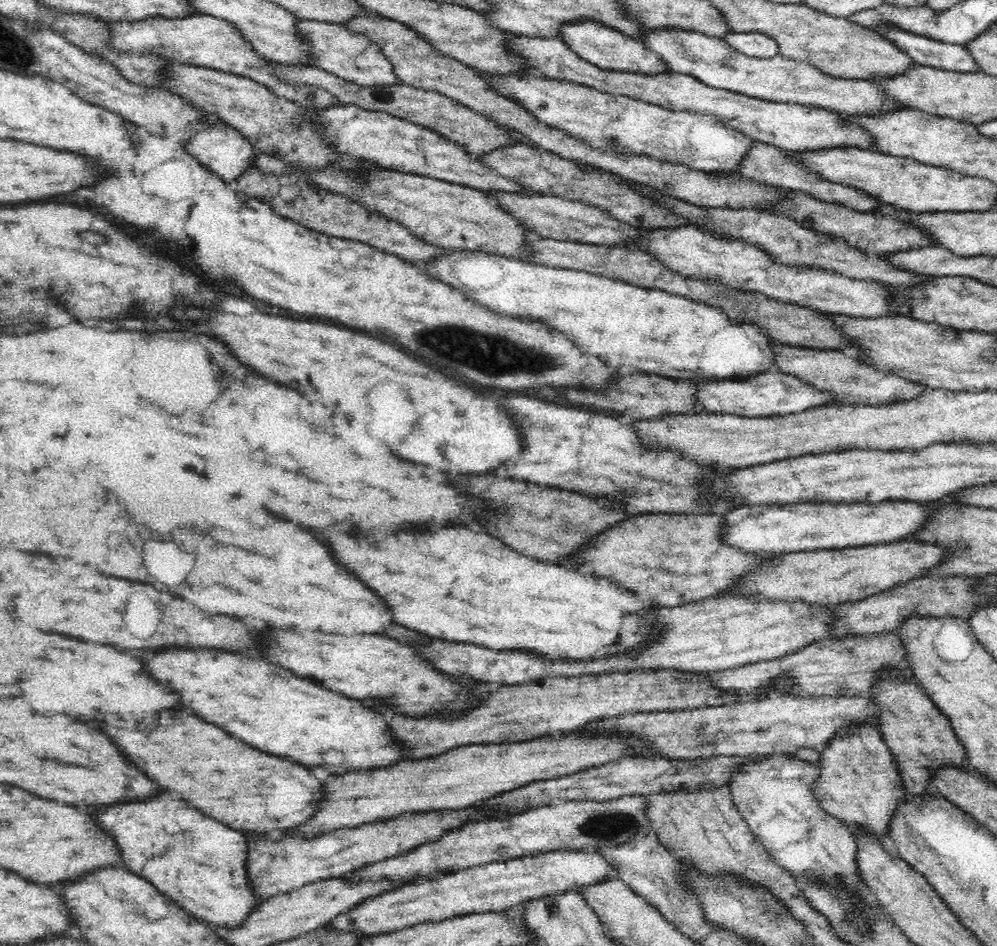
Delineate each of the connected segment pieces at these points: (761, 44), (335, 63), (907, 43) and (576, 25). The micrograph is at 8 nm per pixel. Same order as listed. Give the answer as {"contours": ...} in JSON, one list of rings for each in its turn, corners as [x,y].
{"contours":[[[[756,32],[728,33],[721,37],[740,53],[754,58],[772,58],[778,55],[779,43],[775,39]]],[[[298,18],[298,33],[310,40],[311,62],[314,66],[360,86],[398,85],[394,66],[384,57],[378,43],[372,43],[367,35],[356,34],[344,26]]],[[[876,25],[870,27],[870,30],[883,35],[885,39],[890,39],[915,64],[956,70],[960,73],[974,73],[979,70],[978,63],[963,45],[934,41],[933,38],[922,37],[920,34],[908,33],[904,29],[893,27]]],[[[582,20],[564,24],[559,29],[559,37],[567,43],[570,50],[580,55],[580,58],[601,69],[620,73],[656,74],[667,72],[667,65],[659,54],[652,52],[633,37],[606,25],[597,24],[595,21]]]]}

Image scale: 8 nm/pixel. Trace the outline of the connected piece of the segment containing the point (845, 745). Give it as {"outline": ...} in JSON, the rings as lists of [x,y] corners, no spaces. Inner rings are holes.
{"outline":[[[856,724],[854,728],[848,728],[846,732],[840,732],[829,742],[824,742],[821,747],[818,747],[818,751],[820,751],[820,758],[815,765],[820,771],[820,776],[818,784],[814,786],[814,795],[820,806],[849,827],[864,828],[870,836],[886,844],[885,839],[890,833],[891,818],[898,812],[898,806],[907,800],[908,795],[904,790],[903,779],[900,778],[892,751],[880,737],[880,731],[873,724]]]}

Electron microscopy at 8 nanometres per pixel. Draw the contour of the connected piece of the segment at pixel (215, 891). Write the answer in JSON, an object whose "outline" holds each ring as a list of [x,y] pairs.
{"outline":[[[164,792],[150,798],[150,802],[128,802],[128,806],[108,806],[108,810],[94,812],[96,822],[120,842],[124,864],[148,878],[166,900],[197,919],[211,926],[231,928],[242,925],[263,901],[251,890],[247,878],[247,838],[190,808],[188,802],[172,800]]]}

